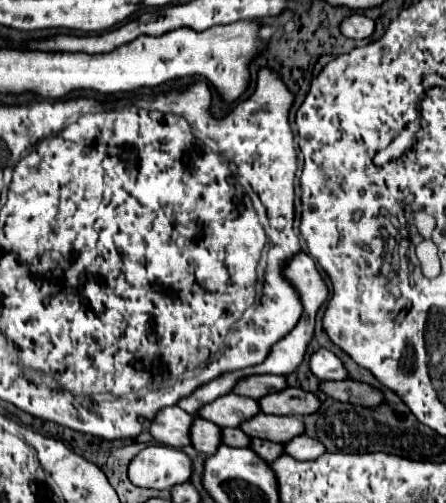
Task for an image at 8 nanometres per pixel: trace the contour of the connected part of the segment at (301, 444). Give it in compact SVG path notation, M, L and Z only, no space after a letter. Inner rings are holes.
M301 435L301 437L295 437L293 441L289 441L285 445L285 453L291 455L291 457L295 457L295 459L299 459L299 461L313 461L319 455L327 453L327 449L317 439Z

